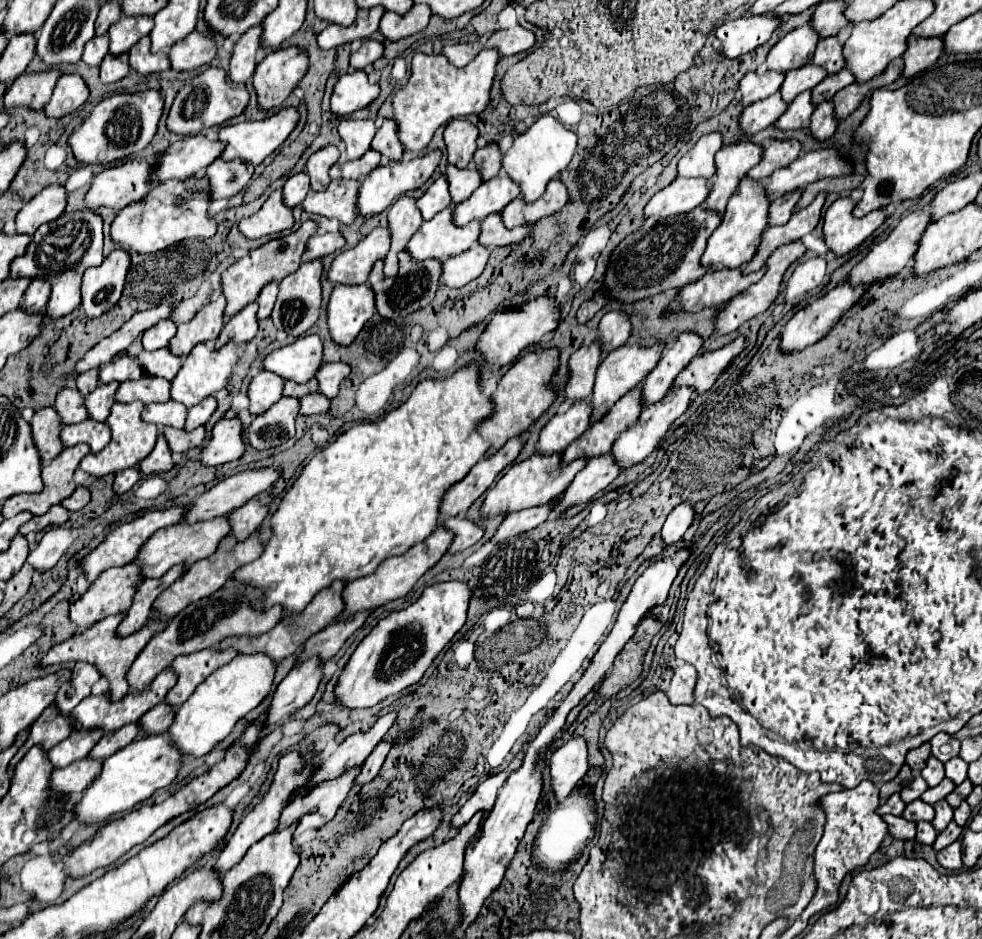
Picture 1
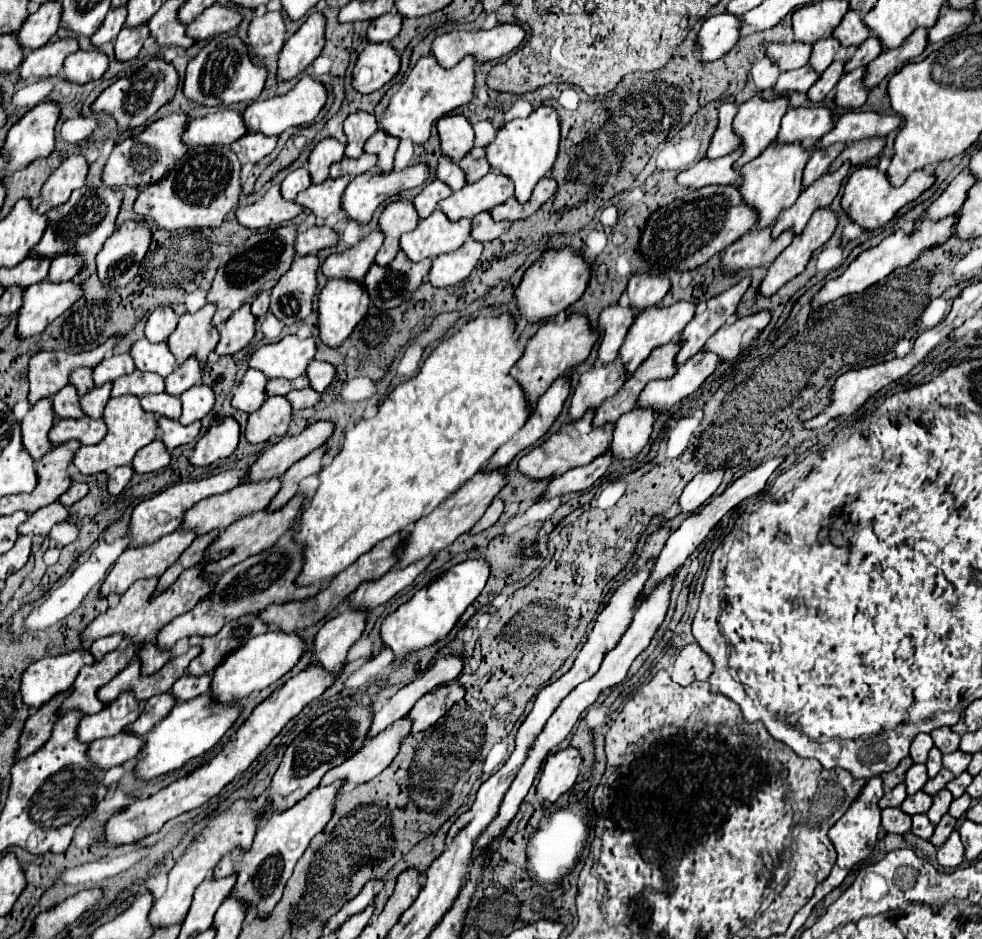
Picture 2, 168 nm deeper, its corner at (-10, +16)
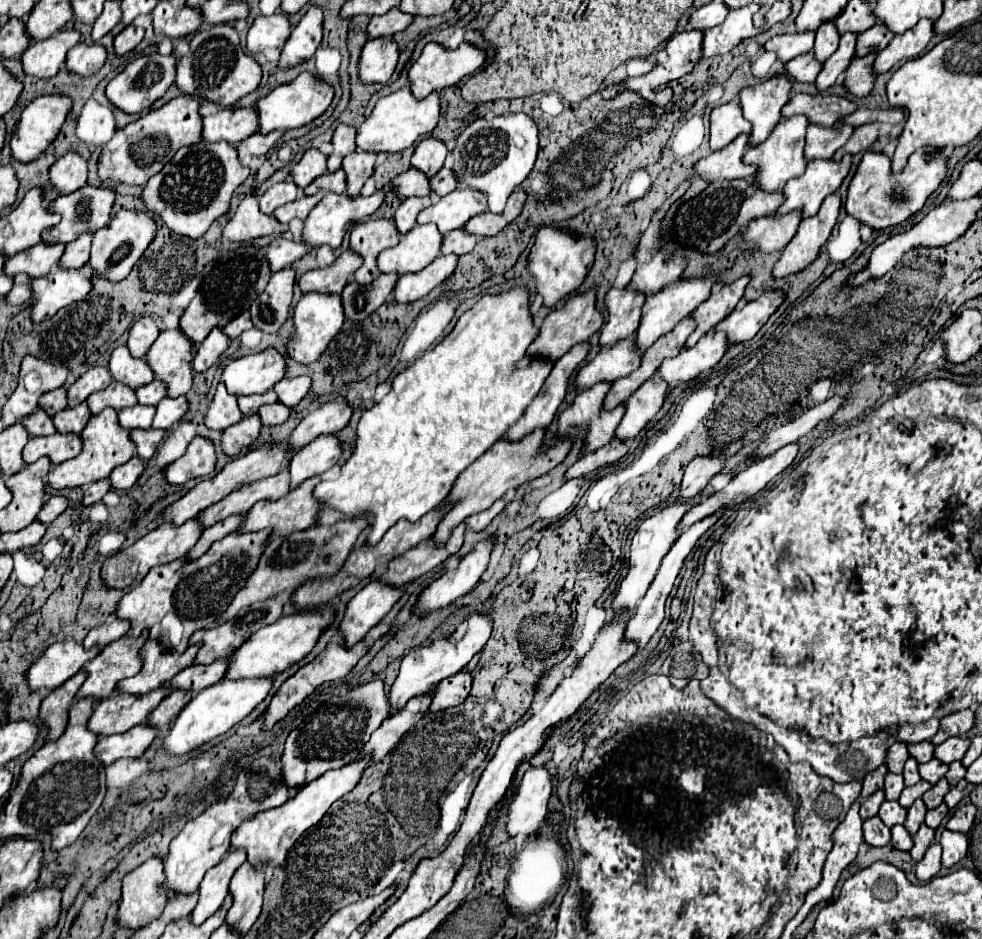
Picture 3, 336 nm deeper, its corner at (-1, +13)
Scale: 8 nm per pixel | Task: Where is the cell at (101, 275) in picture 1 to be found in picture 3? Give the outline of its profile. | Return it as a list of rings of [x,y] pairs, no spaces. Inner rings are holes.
[[[119,211],[103,229],[99,229],[93,237],[91,245],[91,267],[99,277],[105,277],[109,281],[123,281],[137,259],[143,255],[147,245],[155,237],[155,221],[147,213],[135,213],[135,211]]]

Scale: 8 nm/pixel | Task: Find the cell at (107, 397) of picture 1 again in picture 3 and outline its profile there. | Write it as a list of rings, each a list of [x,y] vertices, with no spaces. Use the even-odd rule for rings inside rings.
[[[87,401],[77,407],[67,407],[55,415],[55,427],[59,433],[81,433],[91,417]]]

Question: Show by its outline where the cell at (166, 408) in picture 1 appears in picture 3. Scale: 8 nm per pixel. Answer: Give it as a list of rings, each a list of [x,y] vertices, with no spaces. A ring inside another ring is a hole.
[[[133,405],[119,411],[119,423],[129,429],[135,429],[135,427],[149,429],[153,423],[153,417],[155,417],[153,405]]]

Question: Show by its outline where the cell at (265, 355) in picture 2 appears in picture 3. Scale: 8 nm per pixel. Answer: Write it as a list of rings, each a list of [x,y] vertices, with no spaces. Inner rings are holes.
[[[271,347],[231,361],[223,371],[223,383],[227,385],[227,391],[233,391],[235,395],[253,395],[273,389],[285,373],[287,357]]]

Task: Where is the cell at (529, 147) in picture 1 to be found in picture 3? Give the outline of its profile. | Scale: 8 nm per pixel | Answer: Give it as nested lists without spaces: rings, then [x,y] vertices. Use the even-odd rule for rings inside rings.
[[[527,113],[501,115],[493,119],[473,121],[459,137],[453,149],[455,163],[453,171],[459,175],[459,187],[475,187],[487,193],[489,211],[501,213],[509,195],[519,187],[531,173],[539,151],[539,129]]]

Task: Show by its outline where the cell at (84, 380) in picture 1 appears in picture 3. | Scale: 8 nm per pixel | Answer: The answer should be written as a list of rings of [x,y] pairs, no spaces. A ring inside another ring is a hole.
[[[57,387],[53,391],[47,391],[43,399],[39,399],[39,407],[47,409],[47,413],[51,415],[65,409],[67,407],[67,387]]]

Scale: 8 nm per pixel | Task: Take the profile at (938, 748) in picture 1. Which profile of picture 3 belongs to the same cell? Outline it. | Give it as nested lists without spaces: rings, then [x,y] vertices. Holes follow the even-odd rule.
[[[921,741],[921,743],[911,743],[909,745],[909,753],[919,761],[919,763],[927,763],[933,759],[933,751],[935,745],[931,741]]]

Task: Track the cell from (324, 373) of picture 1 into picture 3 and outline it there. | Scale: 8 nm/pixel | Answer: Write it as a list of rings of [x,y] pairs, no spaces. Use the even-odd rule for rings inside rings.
[[[301,375],[301,377],[285,377],[275,385],[275,393],[279,395],[281,403],[287,403],[289,407],[295,407],[311,389],[311,377]]]

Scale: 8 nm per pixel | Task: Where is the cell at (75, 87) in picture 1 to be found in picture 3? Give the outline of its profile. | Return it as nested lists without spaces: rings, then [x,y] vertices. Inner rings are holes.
[[[75,45],[69,53],[67,53],[67,59],[65,59],[65,69],[69,73],[75,73],[75,75],[81,75],[81,77],[89,77],[89,75],[95,75],[103,63],[105,63],[105,47],[103,45]]]

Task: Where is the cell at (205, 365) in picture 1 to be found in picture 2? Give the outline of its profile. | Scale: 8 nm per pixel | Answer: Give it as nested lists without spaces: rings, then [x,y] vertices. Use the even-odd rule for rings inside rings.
[[[188,358],[182,366],[174,368],[174,372],[168,378],[164,378],[166,384],[164,392],[168,392],[170,396],[180,396],[184,390],[192,388],[200,380],[200,376],[202,376],[202,368],[196,362],[196,358]]]

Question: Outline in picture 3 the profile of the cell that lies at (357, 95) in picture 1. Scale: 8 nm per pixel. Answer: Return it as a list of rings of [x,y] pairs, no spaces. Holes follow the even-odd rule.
[[[371,39],[365,43],[359,57],[359,79],[363,85],[387,83],[397,65],[397,45],[391,39]]]

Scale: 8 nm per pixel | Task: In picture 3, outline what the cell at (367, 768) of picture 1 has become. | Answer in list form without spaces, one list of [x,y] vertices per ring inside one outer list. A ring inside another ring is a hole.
[[[459,671],[457,675],[451,675],[447,677],[443,683],[439,683],[435,687],[435,695],[431,699],[431,711],[443,711],[447,707],[453,707],[453,705],[459,705],[465,701],[465,697],[469,695],[469,689],[471,689],[471,681],[473,677],[469,673],[463,673]]]

